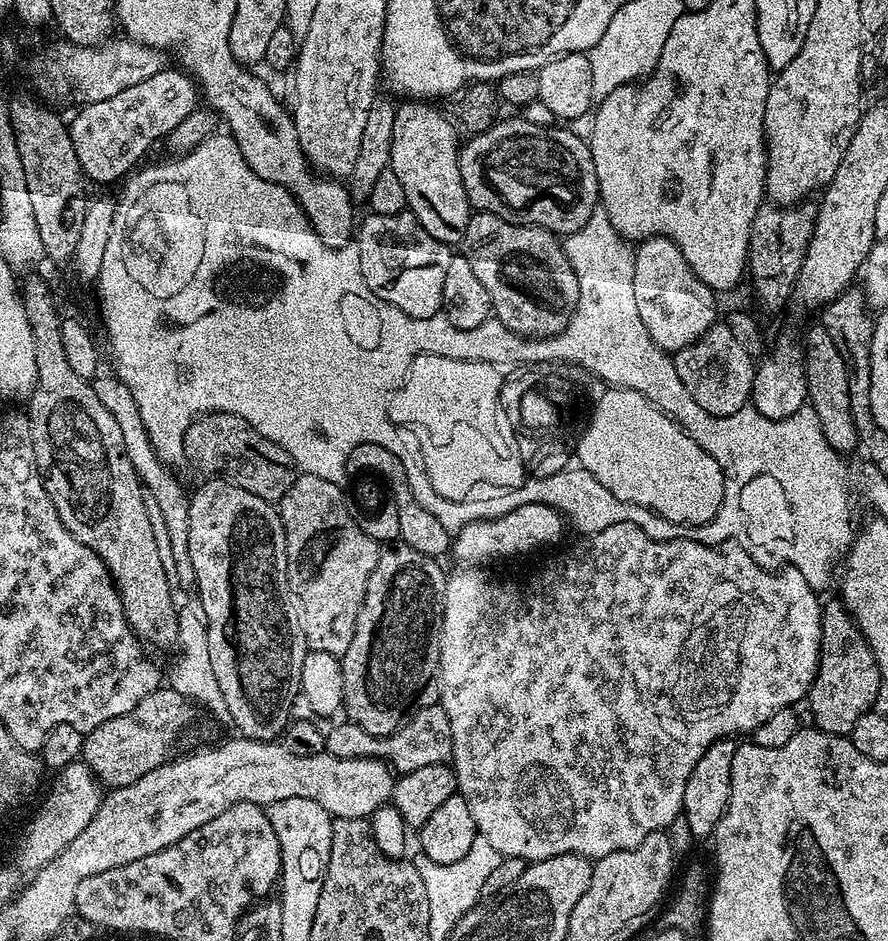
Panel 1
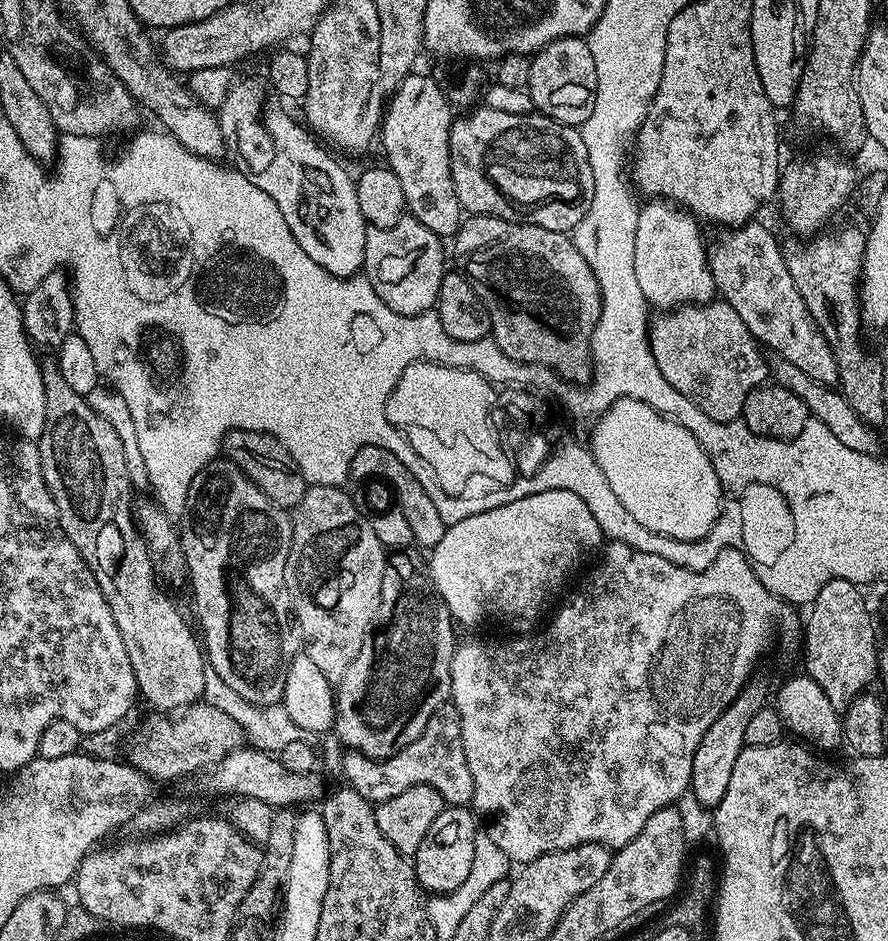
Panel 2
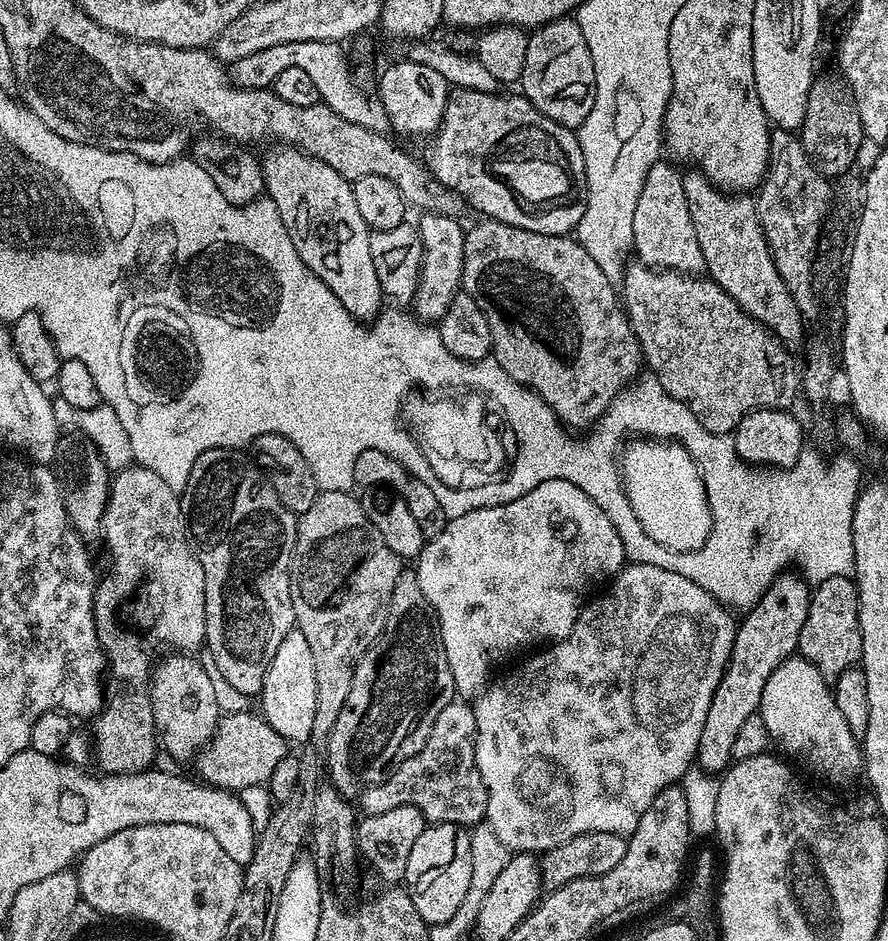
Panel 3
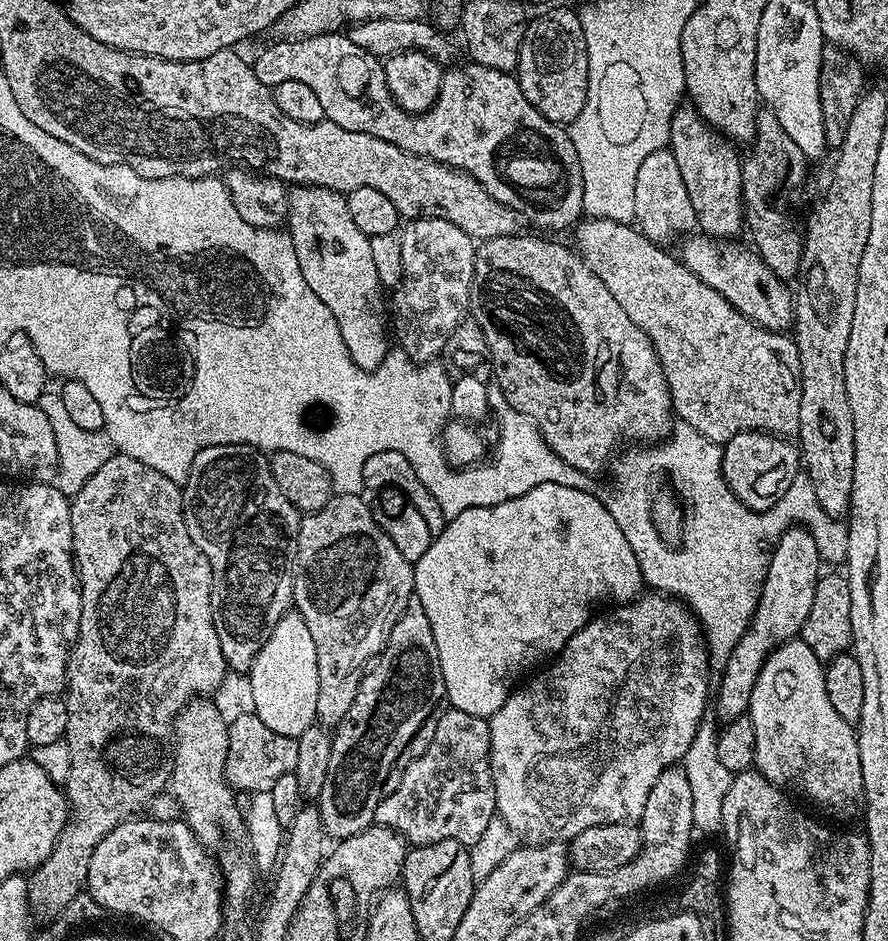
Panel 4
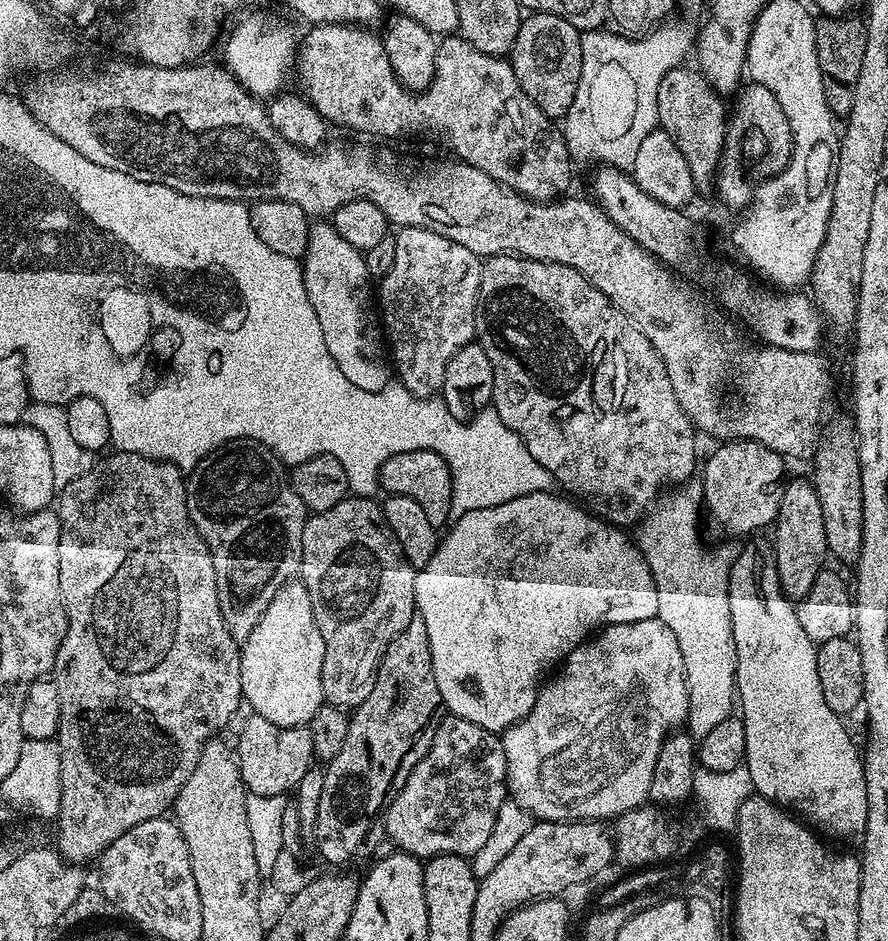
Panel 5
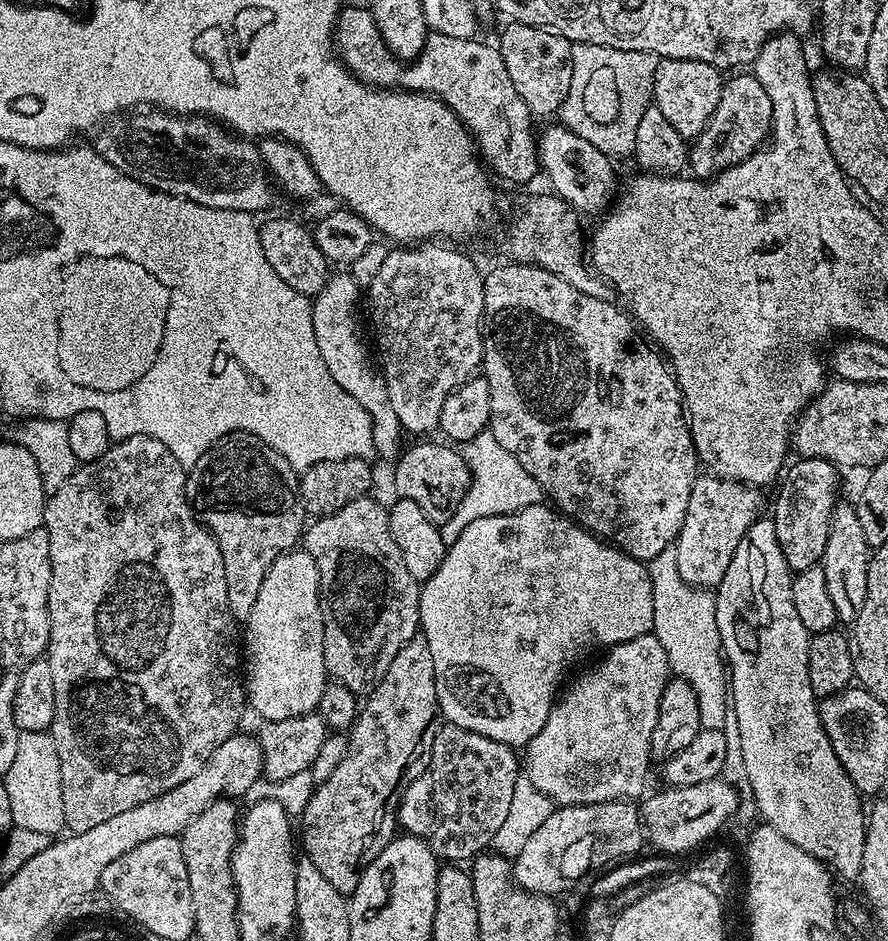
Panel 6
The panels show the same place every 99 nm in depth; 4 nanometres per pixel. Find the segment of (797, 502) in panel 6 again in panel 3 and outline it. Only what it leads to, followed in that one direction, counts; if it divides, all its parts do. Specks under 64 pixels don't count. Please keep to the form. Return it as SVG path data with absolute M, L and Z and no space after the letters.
M785 570L774 578L754 607L743 613L744 620L742 616L737 623L728 665L722 674L722 682L718 682L718 690L714 690L706 723L702 726L702 738L698 738L695 763L704 772L720 774L733 763L732 747L738 730L750 714L759 712L762 690L766 690L770 674L774 674L774 670L778 670L778 666L782 666L782 662L786 662L800 647L809 595L808 581L795 571Z

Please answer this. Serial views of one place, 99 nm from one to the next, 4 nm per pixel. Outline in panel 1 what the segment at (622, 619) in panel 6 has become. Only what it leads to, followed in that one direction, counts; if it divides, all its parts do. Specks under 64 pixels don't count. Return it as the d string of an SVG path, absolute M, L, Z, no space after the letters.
M523 504L510 514L502 514L493 520L479 520L468 524L461 532L455 533L451 555L460 559L464 566L484 566L487 560L500 560L503 556L520 556L523 552L532 552L535 548L544 548L547 544L556 544L566 528L565 517L548 504Z

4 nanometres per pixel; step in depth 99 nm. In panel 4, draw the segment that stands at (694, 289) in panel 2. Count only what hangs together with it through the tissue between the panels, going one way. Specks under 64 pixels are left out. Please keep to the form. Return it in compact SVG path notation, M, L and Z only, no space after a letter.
M668 148L654 150L654 154L650 154L642 166L638 166L638 178L634 181L634 214L634 224L640 233L661 246L667 245L667 240L675 241L697 231L690 194L686 194L678 162L674 162L674 154Z

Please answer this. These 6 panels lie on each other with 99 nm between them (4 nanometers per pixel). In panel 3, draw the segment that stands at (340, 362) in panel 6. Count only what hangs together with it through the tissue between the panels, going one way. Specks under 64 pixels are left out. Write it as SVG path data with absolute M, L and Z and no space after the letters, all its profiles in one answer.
M273 148L273 152L262 156L264 191L267 199L278 206L294 250L298 250L310 271L334 290L334 298L346 306L355 320L375 320L382 311L382 293L378 274L374 274L374 258L370 258L370 229L362 222L351 183L338 170L330 170L326 162L299 148Z

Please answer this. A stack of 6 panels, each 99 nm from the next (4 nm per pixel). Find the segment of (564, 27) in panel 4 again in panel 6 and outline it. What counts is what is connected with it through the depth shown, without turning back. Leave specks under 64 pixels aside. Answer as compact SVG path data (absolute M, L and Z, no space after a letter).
M515 22L507 26L509 28L501 34L498 47L502 62L506 62L506 74L510 74L510 82L514 82L514 90L518 90L518 95L522 102L526 102L533 117L555 117L570 90L572 41L551 32L549 28L535 28Z

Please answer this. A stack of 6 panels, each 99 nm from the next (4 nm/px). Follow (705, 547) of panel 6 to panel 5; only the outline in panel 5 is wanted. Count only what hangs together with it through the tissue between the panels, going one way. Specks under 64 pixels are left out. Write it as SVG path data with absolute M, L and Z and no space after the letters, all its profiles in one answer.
M729 440L716 447L720 448L714 449L702 464L702 508L707 519L709 516L713 526L728 536L748 536L759 528L767 529L775 521L782 502L782 491L768 491L785 479L785 457L756 440Z

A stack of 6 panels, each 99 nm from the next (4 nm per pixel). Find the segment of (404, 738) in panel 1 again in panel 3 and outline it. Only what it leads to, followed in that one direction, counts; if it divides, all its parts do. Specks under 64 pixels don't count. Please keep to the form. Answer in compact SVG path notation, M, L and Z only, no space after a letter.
M460 698L446 706L434 721L434 730L430 730L426 746L422 746L414 758L406 758L406 762L385 776L381 784L373 784L359 793L359 811L364 816L373 816L409 804L423 814L428 824L475 826L481 823L486 817L488 795L476 765L476 723L472 709L471 703Z

